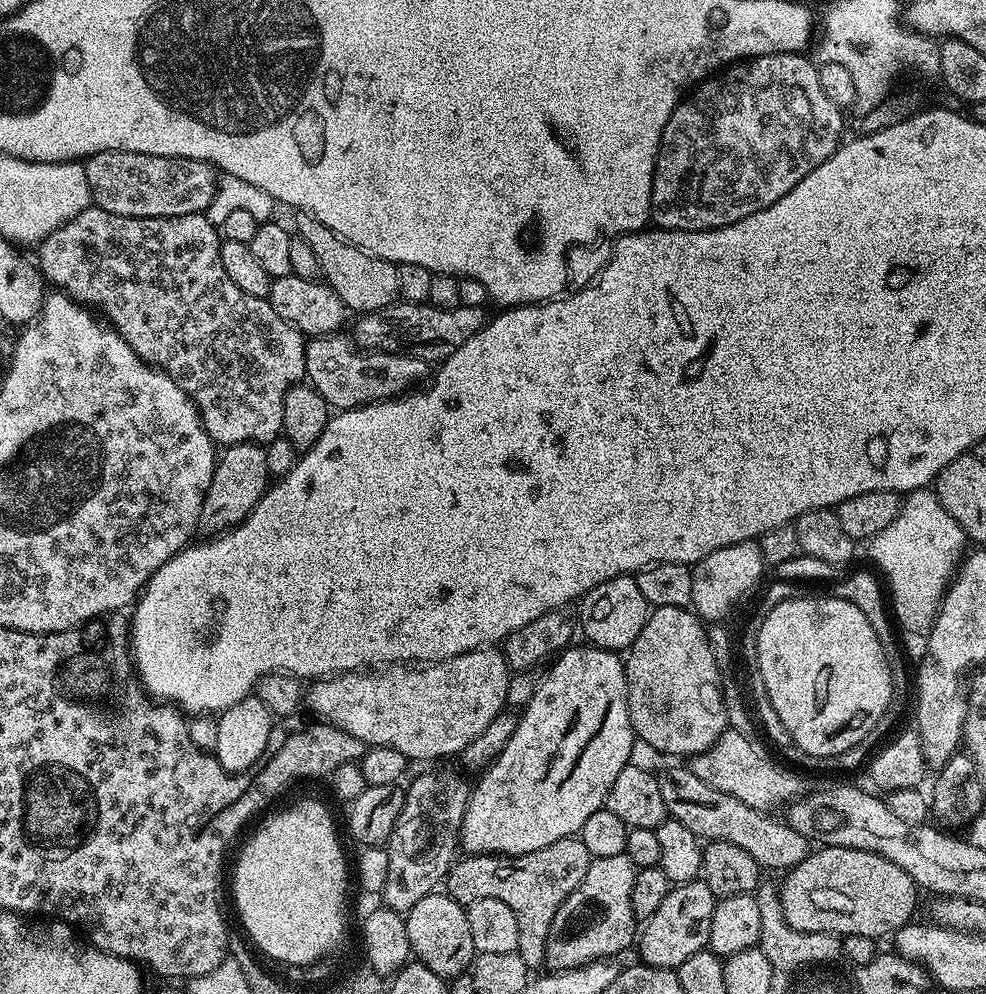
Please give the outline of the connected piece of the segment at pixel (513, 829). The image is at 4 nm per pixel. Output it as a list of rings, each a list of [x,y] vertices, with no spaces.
[[[576,647],[565,648],[551,661],[551,664],[553,663],[552,669],[544,677],[542,675],[539,677],[534,694],[530,698],[530,702],[525,704],[519,713],[516,720],[516,729],[510,734],[506,746],[499,752],[495,760],[479,773],[479,776],[481,775],[480,781],[474,784],[471,789],[466,814],[460,824],[458,844],[467,855],[521,856],[522,854],[530,854],[534,850],[542,850],[542,846],[550,846],[550,842],[558,842],[567,836],[579,834],[582,826],[586,826],[586,818],[590,818],[590,814],[594,814],[600,808],[605,807],[610,786],[614,786],[614,778],[618,778],[621,770],[633,759],[632,740],[634,741],[634,733],[628,713],[628,683],[624,677],[625,661],[617,653],[609,652],[607,648]]]

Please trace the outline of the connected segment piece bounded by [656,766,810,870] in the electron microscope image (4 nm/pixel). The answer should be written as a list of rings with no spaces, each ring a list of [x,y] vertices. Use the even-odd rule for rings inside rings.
[[[691,767],[664,768],[658,772],[656,781],[668,816],[682,822],[682,826],[686,826],[686,830],[699,836],[701,841],[734,842],[734,846],[742,846],[742,850],[746,850],[746,854],[750,854],[750,858],[754,858],[754,862],[764,870],[768,870],[768,868],[787,870],[798,866],[798,862],[802,862],[808,857],[810,841],[807,836],[798,834],[798,830],[794,830],[783,819],[775,820],[775,815],[754,810],[750,806],[746,806],[746,802],[738,802],[738,798],[734,798],[722,790],[714,790],[710,786],[706,786],[706,782],[702,782],[702,778],[698,778],[698,774],[694,774]]]

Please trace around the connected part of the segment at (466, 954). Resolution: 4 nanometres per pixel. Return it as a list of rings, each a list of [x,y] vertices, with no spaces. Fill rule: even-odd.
[[[431,894],[406,913],[404,925],[410,934],[412,956],[434,970],[434,974],[455,978],[471,969],[477,951],[474,938],[470,938],[470,922],[465,905],[452,900],[447,894]]]

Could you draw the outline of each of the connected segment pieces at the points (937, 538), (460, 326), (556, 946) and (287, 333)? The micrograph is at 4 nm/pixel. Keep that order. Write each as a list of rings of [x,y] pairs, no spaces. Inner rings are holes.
[[[932,490],[907,493],[894,522],[872,537],[872,556],[892,583],[890,604],[892,608],[896,607],[902,627],[921,634],[931,629],[932,621],[940,611],[940,601],[954,575],[953,569],[948,569],[948,560],[959,561],[965,551],[964,544],[966,537],[962,526],[950,518]]]
[[[397,302],[380,308],[376,312],[361,315],[356,324],[354,340],[361,349],[377,352],[403,352],[409,356],[437,356],[443,358],[454,354],[462,342],[466,342],[479,328],[486,323],[484,308],[434,308],[425,302],[410,304]]]
[[[611,856],[595,858],[589,863],[582,882],[568,895],[566,902],[558,906],[558,914],[554,914],[554,922],[550,926],[550,934],[546,938],[546,954],[544,964],[549,969],[564,972],[567,968],[582,968],[595,960],[606,960],[619,957],[628,947],[633,947],[638,936],[638,921],[630,906],[630,889],[634,886],[637,868],[628,856]]]
[[[89,206],[74,218],[67,220],[62,226],[58,226],[58,230],[50,233],[45,240],[40,241],[38,271],[53,289],[65,292],[66,295],[82,305],[99,310],[103,319],[111,324],[130,346],[130,350],[134,350],[134,354],[138,354],[147,364],[167,374],[192,399],[194,406],[200,412],[202,426],[208,431],[209,438],[217,445],[267,442],[277,439],[281,435],[284,426],[282,402],[288,389],[293,384],[301,383],[305,379],[304,345],[306,337],[292,324],[287,324],[270,307],[265,297],[246,294],[246,290],[238,290],[238,286],[234,286],[234,282],[230,282],[230,278],[226,278],[226,270],[222,270],[222,258],[220,257],[221,239],[217,225],[210,223],[207,215],[201,213],[190,213],[182,217],[122,217],[118,214],[107,213],[104,209]]]

